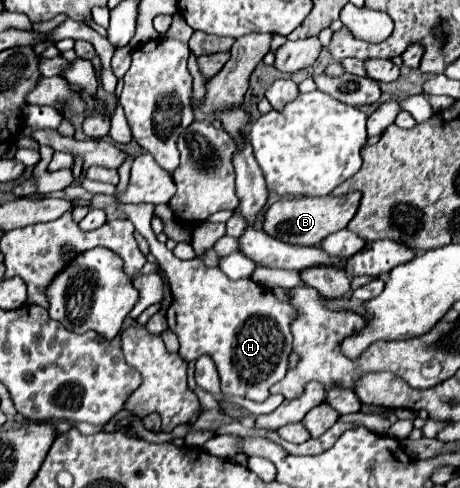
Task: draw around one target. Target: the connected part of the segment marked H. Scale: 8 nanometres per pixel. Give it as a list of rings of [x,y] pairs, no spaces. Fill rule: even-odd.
[[[118,204],[118,210],[126,214],[126,218],[134,224],[134,228],[148,240],[150,252],[154,254],[160,268],[166,272],[170,288],[172,288],[172,304],[166,312],[168,330],[172,330],[178,336],[180,342],[180,356],[190,362],[192,356],[210,354],[216,362],[216,368],[220,372],[222,380],[222,394],[224,396],[242,396],[254,402],[264,402],[270,396],[270,386],[280,382],[288,370],[288,356],[292,352],[292,334],[290,324],[296,318],[296,310],[288,302],[280,302],[274,298],[274,294],[250,278],[244,280],[230,280],[226,274],[222,274],[218,268],[206,268],[200,258],[182,260],[172,250],[166,248],[166,244],[158,242],[156,234],[150,228],[150,220],[154,214],[152,204]]]

